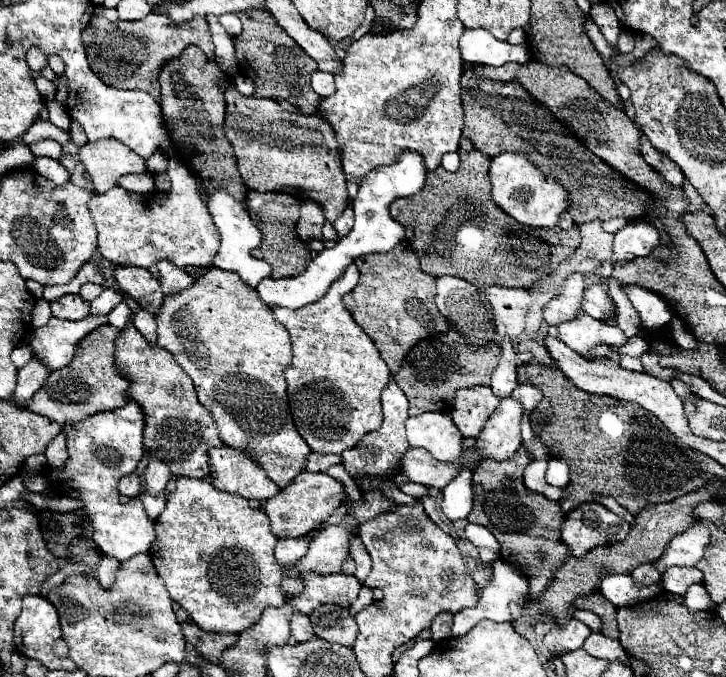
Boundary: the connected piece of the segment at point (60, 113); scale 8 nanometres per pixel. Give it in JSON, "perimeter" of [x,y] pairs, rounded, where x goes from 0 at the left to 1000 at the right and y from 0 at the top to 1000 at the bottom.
{"perimeter":[[[72,148],[72,151],[63,151],[63,160],[66,160],[66,168],[69,168],[69,180],[74,186],[80,186],[83,192],[94,192],[96,171],[91,171],[88,157],[83,157],[77,148]]]}

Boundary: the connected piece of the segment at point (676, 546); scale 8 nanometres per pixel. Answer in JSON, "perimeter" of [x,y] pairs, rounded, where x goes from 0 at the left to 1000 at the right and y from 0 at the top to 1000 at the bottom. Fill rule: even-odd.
{"perimeter":[[[959,771],[945,786],[928,792],[917,806],[915,821],[906,830],[901,827],[898,833],[906,833],[906,845],[917,845],[917,839],[926,836],[956,836],[967,824],[975,801],[978,801],[975,783],[964,777],[964,771]]]}

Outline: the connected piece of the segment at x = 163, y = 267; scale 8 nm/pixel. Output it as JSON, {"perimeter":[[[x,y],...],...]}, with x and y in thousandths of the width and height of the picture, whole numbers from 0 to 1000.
{"perimeter":[[[231,384],[218,387],[218,399],[220,399],[220,419],[223,419],[226,434],[245,431],[245,428],[251,428],[251,425],[262,425],[264,417],[267,417],[267,411],[264,411],[259,402],[242,396],[242,393],[240,393],[237,387],[231,387]]]}

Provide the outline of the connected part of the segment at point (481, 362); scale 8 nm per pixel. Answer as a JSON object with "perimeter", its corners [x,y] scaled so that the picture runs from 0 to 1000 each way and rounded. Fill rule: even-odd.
{"perimeter":[[[617,487],[614,493],[576,505],[559,526],[554,547],[543,555],[543,564],[554,573],[565,594],[565,614],[598,606],[617,609],[634,573],[675,567],[675,552],[686,538],[686,526],[689,514],[683,505],[669,505],[667,511],[647,511],[636,493],[631,493],[628,487]]]}

